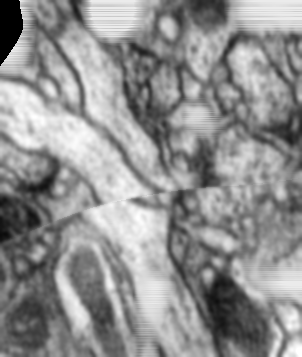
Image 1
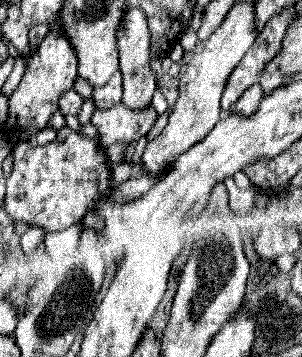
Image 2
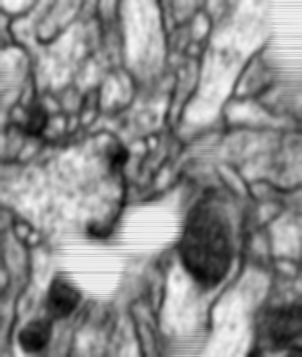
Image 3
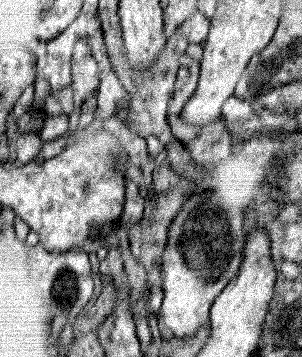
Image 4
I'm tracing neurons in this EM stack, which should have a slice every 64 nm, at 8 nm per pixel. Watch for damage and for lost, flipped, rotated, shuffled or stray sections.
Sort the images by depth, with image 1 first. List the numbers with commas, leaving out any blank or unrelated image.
1, 2, 3, 4

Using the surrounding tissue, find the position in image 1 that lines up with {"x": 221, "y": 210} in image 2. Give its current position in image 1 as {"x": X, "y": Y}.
{"x": 82, "y": 202}

